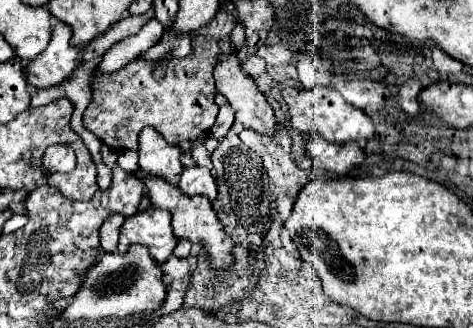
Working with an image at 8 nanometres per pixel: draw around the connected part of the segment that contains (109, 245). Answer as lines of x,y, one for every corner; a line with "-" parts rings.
112,214
100,229
100,243
107,252
113,252
118,244
120,228
125,220
121,214

